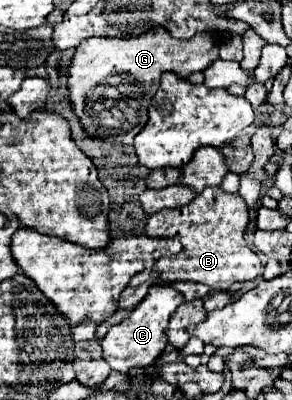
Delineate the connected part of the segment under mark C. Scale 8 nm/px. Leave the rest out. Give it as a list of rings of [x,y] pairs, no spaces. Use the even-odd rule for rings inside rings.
[[[152,285],[148,289],[148,295],[142,299],[140,305],[136,305],[130,317],[126,317],[118,325],[112,325],[106,337],[100,341],[104,349],[104,359],[108,361],[108,365],[120,373],[128,373],[130,367],[152,365],[168,343],[164,331],[168,327],[170,315],[176,311],[180,303],[184,303],[184,297],[172,285]]]

